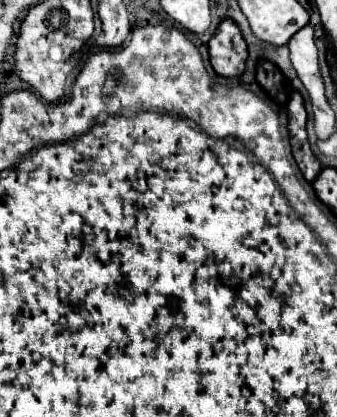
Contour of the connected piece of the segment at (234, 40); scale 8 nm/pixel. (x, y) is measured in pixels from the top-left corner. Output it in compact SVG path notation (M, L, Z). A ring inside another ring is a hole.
M222 20L210 40L210 62L216 74L238 78L246 70L246 42L232 20Z

